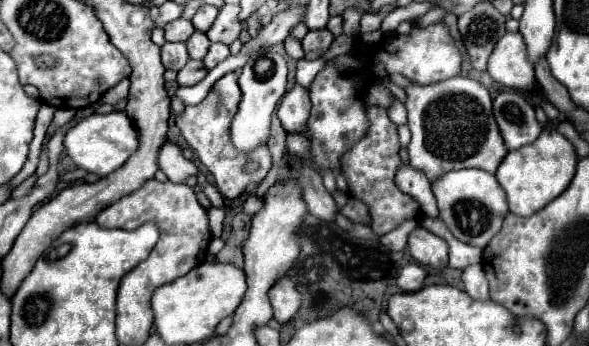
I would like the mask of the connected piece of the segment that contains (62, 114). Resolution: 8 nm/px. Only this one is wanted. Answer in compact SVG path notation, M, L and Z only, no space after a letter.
M58 108L47 130L47 136L52 137L58 128L68 123L74 117L76 112L77 110L73 108Z

